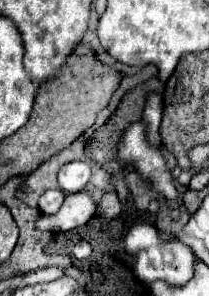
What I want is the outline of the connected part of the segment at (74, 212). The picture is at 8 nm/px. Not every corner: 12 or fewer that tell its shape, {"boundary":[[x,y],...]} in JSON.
{"boundary":[[85,192],[65,198],[55,216],[43,214],[37,228],[65,232],[83,226],[95,214]]}

